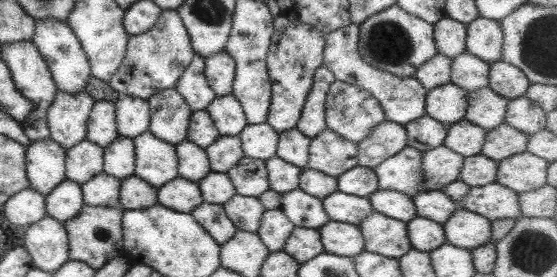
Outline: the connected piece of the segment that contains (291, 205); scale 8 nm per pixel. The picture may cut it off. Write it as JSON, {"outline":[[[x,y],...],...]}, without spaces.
{"outline":[[[294,189],[281,194],[281,212],[294,227],[318,230],[329,218],[322,207],[322,200]]]}

